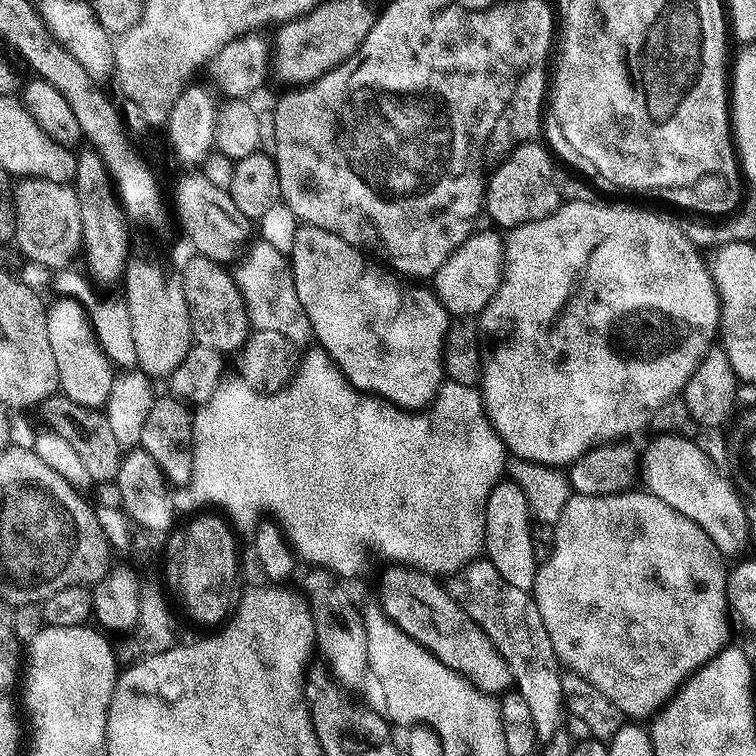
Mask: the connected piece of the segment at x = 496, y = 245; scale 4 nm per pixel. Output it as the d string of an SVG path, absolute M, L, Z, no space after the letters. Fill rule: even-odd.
M473 231L468 240L462 242L462 246L458 246L458 250L450 254L450 258L446 258L444 265L435 274L434 291L449 317L479 317L498 290L504 276L504 240L499 231L491 231Z

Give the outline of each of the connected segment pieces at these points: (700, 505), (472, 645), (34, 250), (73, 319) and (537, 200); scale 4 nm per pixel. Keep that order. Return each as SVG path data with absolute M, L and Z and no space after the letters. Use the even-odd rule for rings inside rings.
M667 434L657 435L655 439L642 452L642 476L648 479L647 491L706 530L710 542L718 546L725 558L739 557L739 552L748 544L748 514L744 510L745 501L732 480L712 465L711 458L695 444L695 439Z
M388 566L380 576L379 607L407 636L414 638L438 662L459 676L466 677L480 692L503 694L509 691L506 661L499 656L490 638L471 620L469 614L451 596L447 587L440 588L435 575L407 566Z
M24 178L15 185L16 235L14 244L31 263L40 264L45 270L64 268L82 248L82 218L78 210L75 187ZM20 184L20 185L19 185Z
M69 298L49 303L47 310L46 331L50 334L50 350L54 350L54 362L58 362L59 391L84 408L103 409L107 405L114 379L114 365L100 348L96 330L88 319L84 305L75 298Z
M533 142L530 144L523 144L522 146L518 146L514 149L514 151L509 154L504 160L499 161L495 165L496 173L489 175L486 180L486 216L488 212L488 216L493 220L495 227L500 230L511 230L513 228L517 228L518 226L522 226L526 222L534 222L538 218L546 218L555 208L559 208L562 203L562 197L556 193L556 176L552 173L552 162L554 163L553 157L550 155L549 149L547 147L543 148L543 143Z

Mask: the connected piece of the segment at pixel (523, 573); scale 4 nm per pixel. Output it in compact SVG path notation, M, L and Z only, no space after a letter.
M501 479L499 484L490 490L490 498L486 502L486 534L484 535L484 552L486 559L491 562L498 573L510 586L518 587L520 590L529 591L536 577L538 562L534 558L534 546L532 537L534 535L534 517L528 508L526 495L512 480Z

